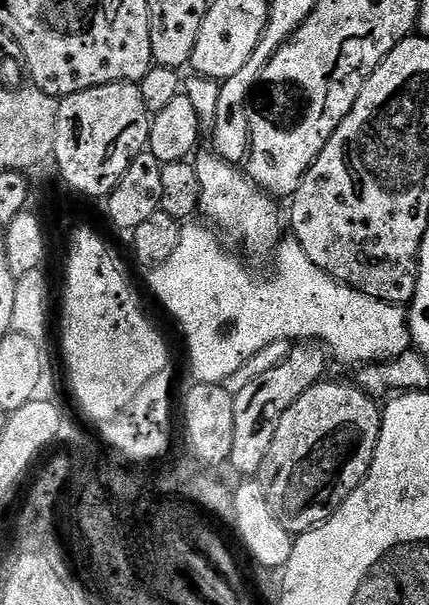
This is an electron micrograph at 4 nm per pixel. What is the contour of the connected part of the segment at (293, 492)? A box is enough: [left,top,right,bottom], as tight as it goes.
[259,379,382,535]

